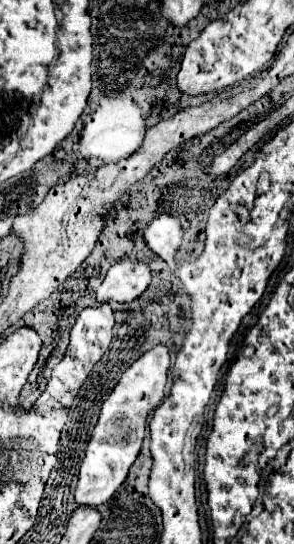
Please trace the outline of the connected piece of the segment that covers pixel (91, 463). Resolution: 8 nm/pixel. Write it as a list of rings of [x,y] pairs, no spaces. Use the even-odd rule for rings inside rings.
[[[157,345],[139,357],[119,379],[113,393],[101,405],[99,421],[93,427],[91,439],[85,447],[85,457],[79,467],[79,483],[75,489],[75,501],[83,507],[99,507],[107,503],[113,493],[127,479],[129,467],[135,463],[141,443],[145,439],[145,421],[151,411],[165,397],[165,383],[169,371],[169,351],[165,345]]]

